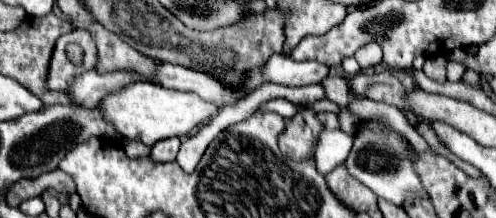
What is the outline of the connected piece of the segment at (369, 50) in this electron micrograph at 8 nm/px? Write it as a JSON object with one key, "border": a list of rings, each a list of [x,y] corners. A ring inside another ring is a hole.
{"border":[[[368,43],[362,49],[358,49],[354,57],[356,57],[356,61],[358,61],[358,65],[362,69],[368,69],[368,67],[374,67],[374,65],[380,63],[382,51],[380,51],[380,47],[376,43]]]}

